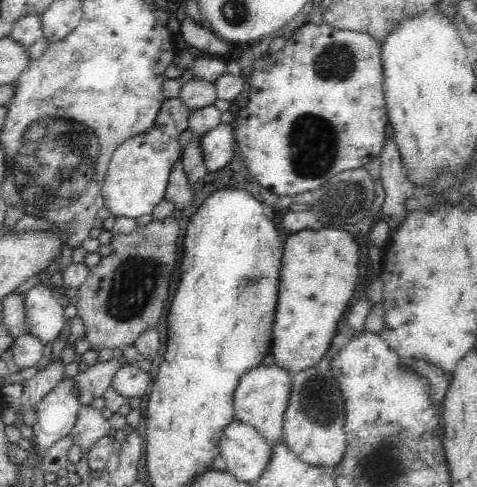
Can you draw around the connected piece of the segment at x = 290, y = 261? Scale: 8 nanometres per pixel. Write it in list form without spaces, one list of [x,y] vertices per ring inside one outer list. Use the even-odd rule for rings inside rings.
[[[320,227],[320,231],[298,231],[286,239],[270,346],[276,366],[298,373],[315,367],[329,352],[336,329],[354,297],[360,259],[358,238],[344,229]]]

